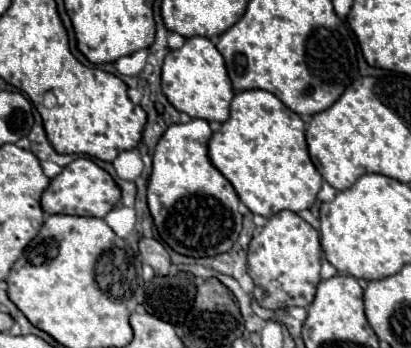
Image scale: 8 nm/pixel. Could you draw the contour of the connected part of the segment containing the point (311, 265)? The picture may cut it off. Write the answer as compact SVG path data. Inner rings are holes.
M283 210L267 220L265 228L257 232L247 250L249 274L255 280L255 302L267 310L279 310L285 306L303 306L307 308L321 280L321 244L319 234L295 212Z

